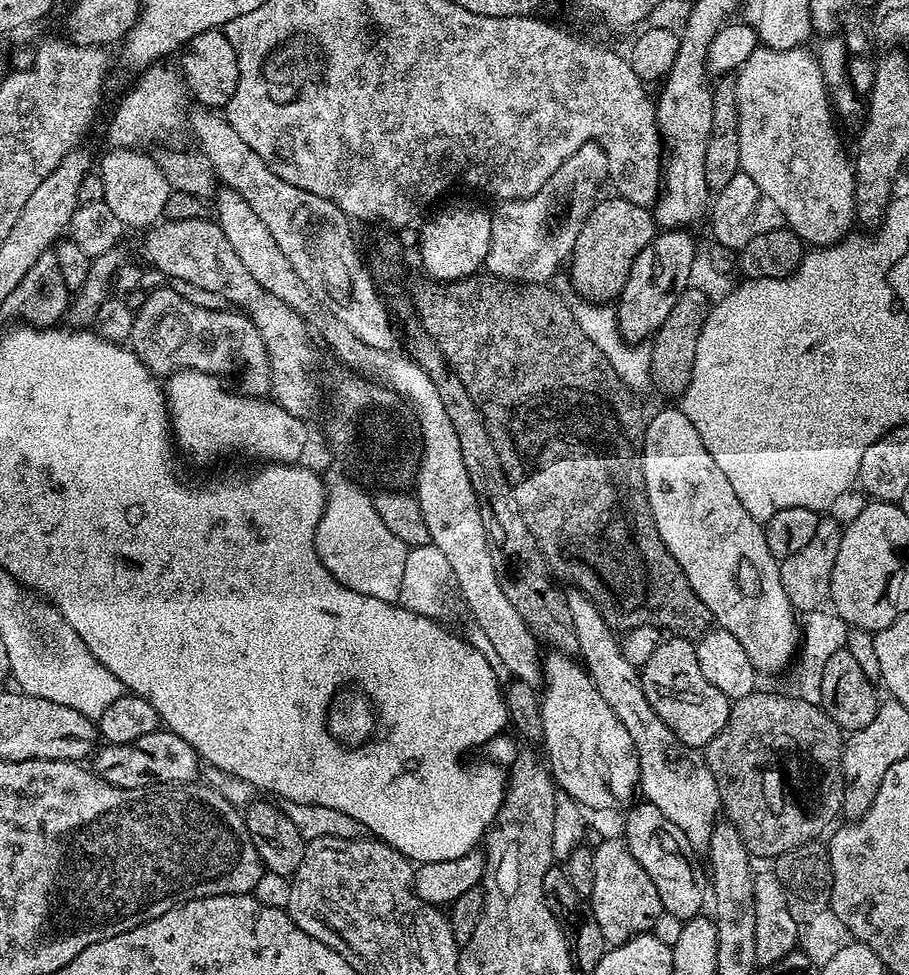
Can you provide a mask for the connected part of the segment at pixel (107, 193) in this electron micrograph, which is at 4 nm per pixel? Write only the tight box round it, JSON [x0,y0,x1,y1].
[98,148,170,230]

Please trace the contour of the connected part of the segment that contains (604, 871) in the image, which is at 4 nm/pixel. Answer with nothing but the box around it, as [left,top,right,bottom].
[590,838,664,945]

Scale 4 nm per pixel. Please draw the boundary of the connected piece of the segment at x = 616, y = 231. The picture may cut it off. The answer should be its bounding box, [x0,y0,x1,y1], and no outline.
[570,198,658,302]

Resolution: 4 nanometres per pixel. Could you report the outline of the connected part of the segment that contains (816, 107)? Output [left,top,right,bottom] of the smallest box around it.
[736,46,856,245]

